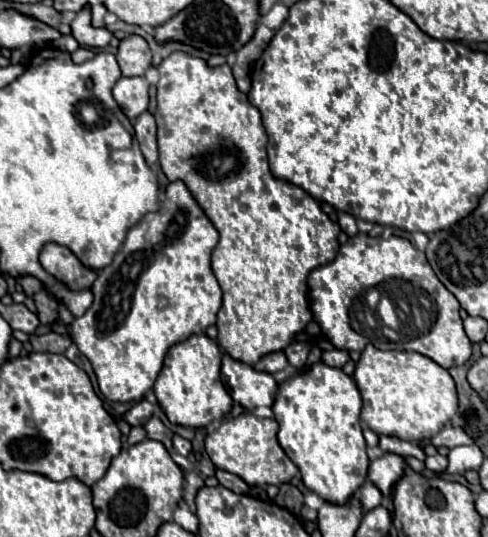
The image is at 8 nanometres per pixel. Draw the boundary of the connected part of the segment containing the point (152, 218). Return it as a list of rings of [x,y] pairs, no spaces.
[[[175,180],[165,188],[161,208],[147,214],[135,224],[115,254],[113,262],[99,270],[91,288],[95,300],[91,308],[73,320],[73,342],[89,358],[99,390],[105,398],[117,402],[137,402],[145,396],[163,366],[165,352],[171,344],[185,340],[191,334],[203,334],[217,320],[217,312],[223,304],[223,292],[211,270],[211,252],[217,246],[219,232],[189,192],[183,180]]]

